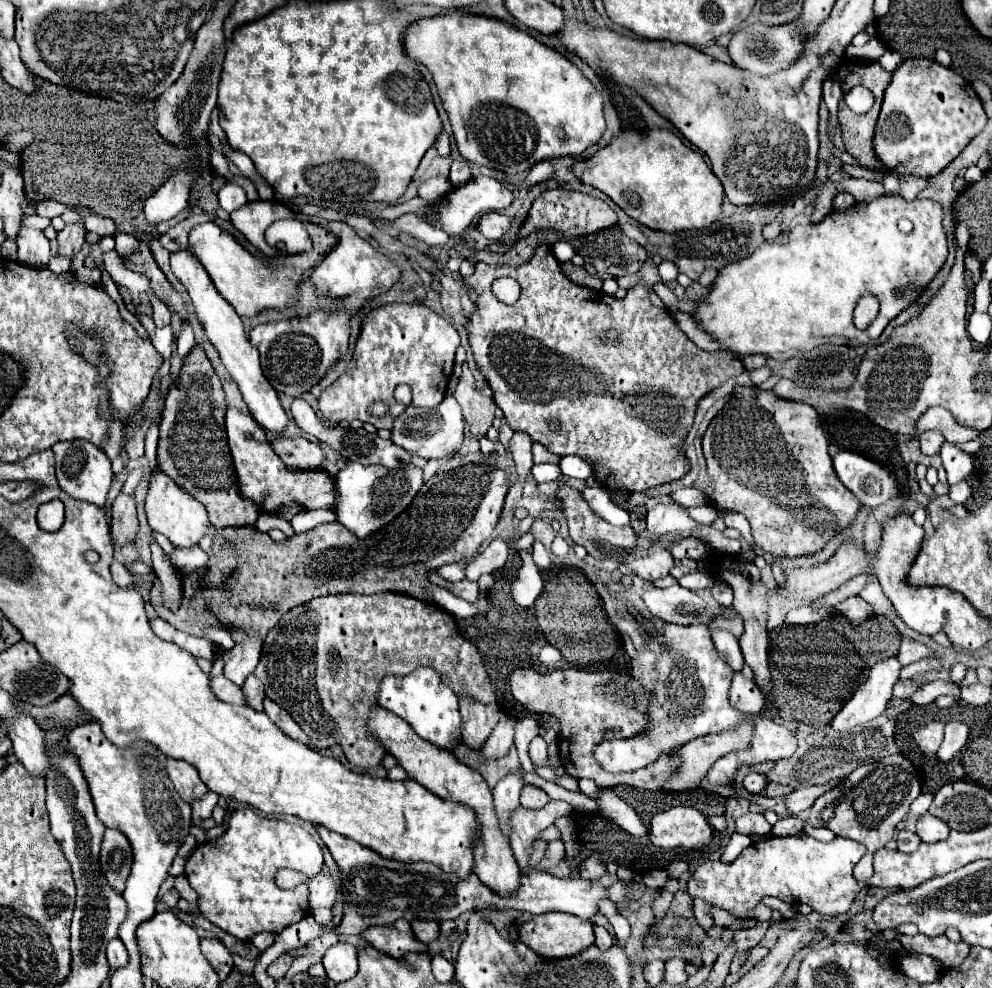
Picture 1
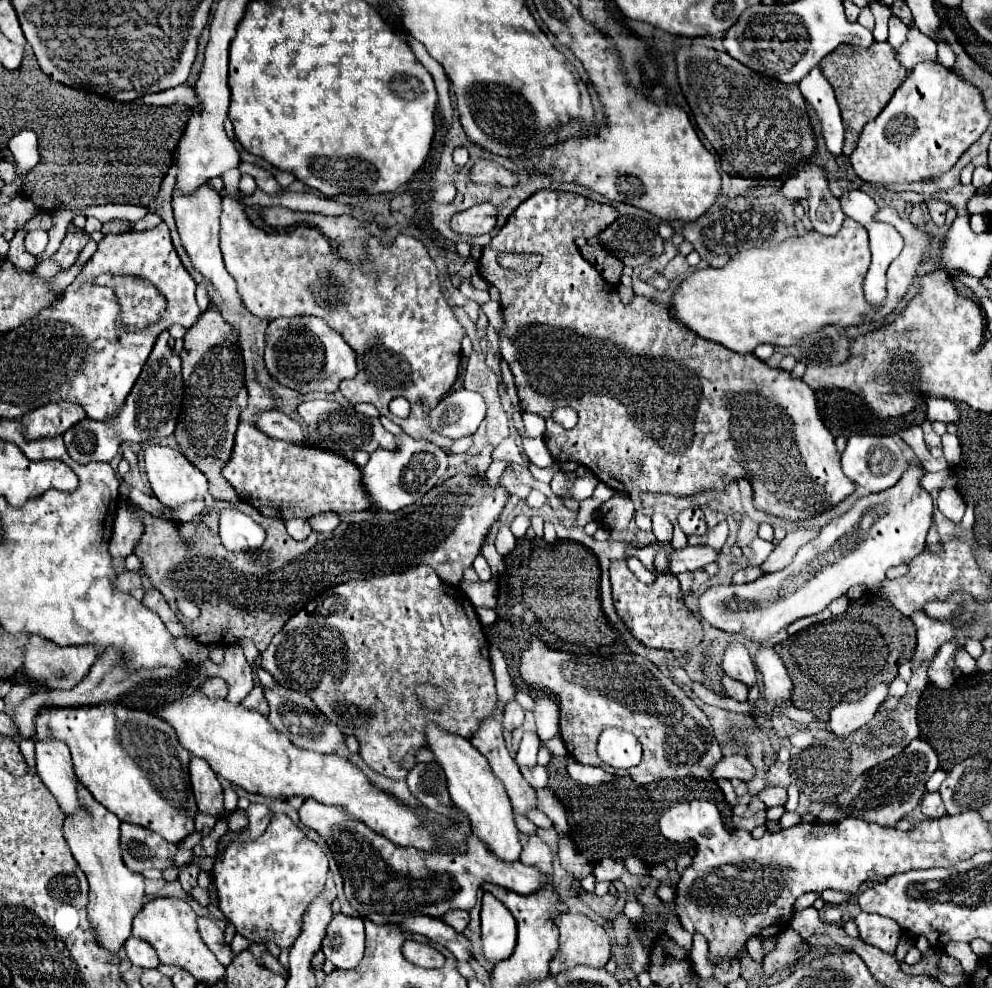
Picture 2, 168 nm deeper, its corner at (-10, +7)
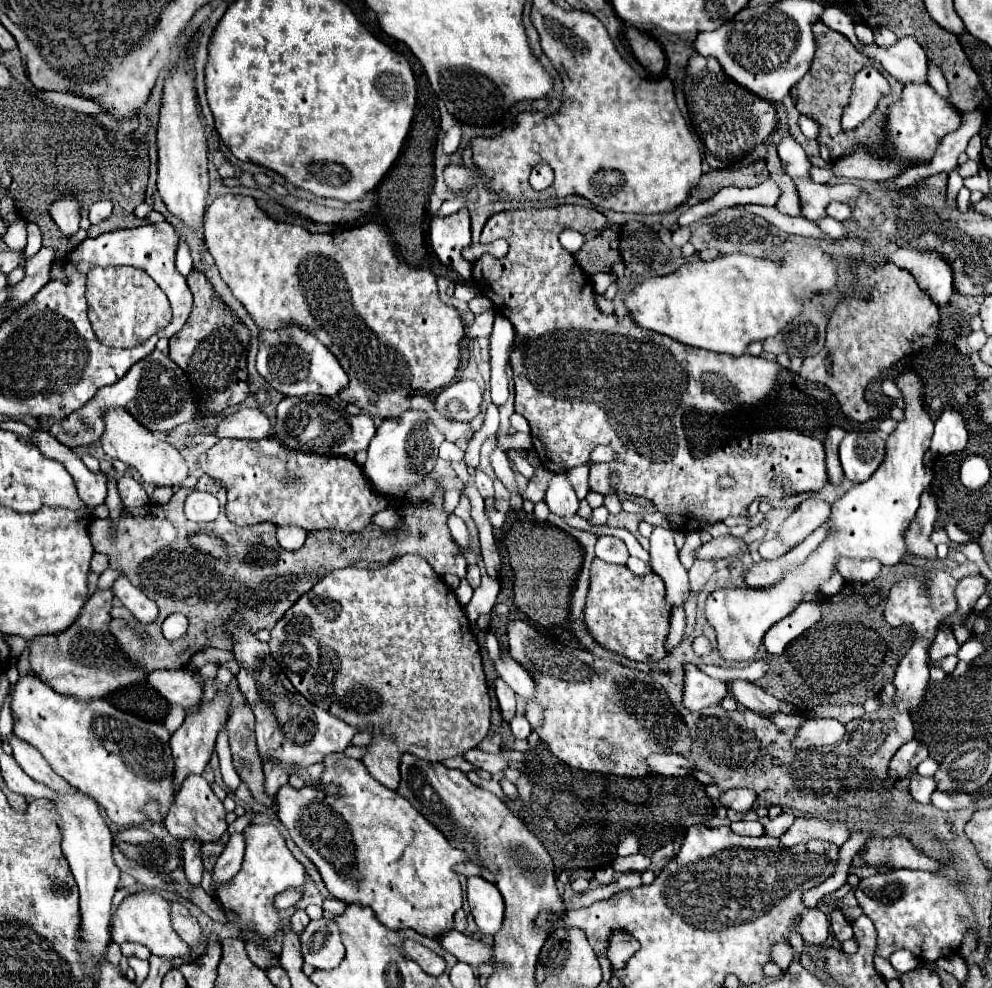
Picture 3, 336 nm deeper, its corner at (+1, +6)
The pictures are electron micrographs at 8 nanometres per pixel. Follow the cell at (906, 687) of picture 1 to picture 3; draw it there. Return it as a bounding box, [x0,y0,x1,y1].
[930,627,958,661]

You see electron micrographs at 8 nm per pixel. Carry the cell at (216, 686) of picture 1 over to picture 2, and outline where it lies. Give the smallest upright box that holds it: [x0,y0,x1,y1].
[199,678,229,698]

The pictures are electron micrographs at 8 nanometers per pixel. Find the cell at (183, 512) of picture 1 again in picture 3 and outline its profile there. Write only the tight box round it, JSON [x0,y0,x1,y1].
[102,407,188,487]

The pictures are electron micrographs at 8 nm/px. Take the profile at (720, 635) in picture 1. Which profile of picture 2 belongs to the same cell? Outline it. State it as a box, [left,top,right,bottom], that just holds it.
[723,640,757,686]

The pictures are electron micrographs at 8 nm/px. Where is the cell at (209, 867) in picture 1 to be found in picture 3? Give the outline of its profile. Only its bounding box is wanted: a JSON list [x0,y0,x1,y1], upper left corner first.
[216,823,306,939]

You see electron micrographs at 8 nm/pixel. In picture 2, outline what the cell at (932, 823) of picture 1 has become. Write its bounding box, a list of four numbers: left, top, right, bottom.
[921,792,947,818]

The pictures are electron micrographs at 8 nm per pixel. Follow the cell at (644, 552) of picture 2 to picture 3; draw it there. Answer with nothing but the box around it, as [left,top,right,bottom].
[596,535,628,565]

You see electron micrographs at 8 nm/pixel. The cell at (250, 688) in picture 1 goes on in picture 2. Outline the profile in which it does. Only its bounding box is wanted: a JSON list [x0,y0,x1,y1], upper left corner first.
[241,684,269,714]

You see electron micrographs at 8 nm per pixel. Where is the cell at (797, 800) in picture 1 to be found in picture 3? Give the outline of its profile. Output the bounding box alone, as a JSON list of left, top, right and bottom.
[720,789,756,813]

